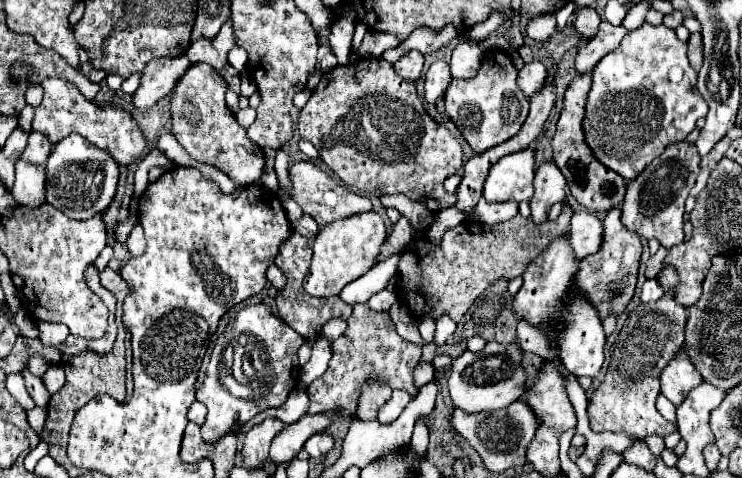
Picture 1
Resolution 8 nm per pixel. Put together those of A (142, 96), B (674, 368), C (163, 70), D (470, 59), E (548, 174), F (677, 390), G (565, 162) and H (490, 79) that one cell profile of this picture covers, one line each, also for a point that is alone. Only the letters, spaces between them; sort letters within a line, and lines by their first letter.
A C
B F
D
E
G
H

